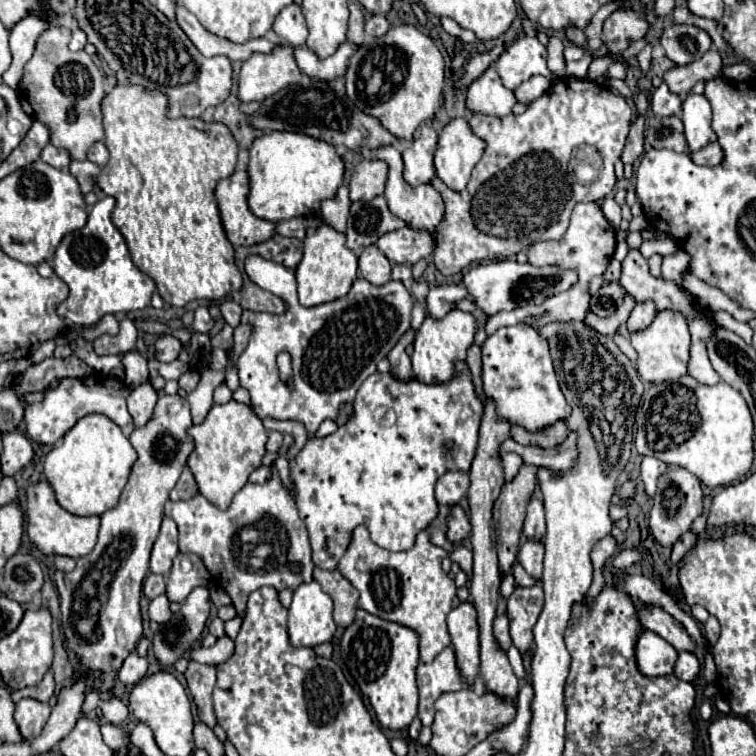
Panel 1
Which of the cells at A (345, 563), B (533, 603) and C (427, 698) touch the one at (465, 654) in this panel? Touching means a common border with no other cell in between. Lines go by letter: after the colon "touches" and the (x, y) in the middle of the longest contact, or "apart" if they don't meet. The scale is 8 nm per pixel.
A: touches (447, 627)
B: apart
C: touches (457, 666)

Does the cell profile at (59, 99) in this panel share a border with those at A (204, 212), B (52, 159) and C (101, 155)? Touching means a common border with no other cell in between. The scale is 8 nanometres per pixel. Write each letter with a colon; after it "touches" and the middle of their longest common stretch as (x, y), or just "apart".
A: touches (102, 115)
B: touches (61, 148)
C: touches (90, 146)

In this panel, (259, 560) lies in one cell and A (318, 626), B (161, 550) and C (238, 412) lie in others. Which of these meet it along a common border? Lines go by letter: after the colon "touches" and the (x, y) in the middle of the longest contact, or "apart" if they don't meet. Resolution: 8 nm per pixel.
A: touches (302, 584)
B: touches (177, 530)
C: touches (215, 504)

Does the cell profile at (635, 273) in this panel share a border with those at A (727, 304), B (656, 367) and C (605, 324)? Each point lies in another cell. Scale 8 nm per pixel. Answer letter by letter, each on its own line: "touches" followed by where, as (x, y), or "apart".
A: touches (697, 298)
B: touches (688, 331)
C: touches (631, 296)

